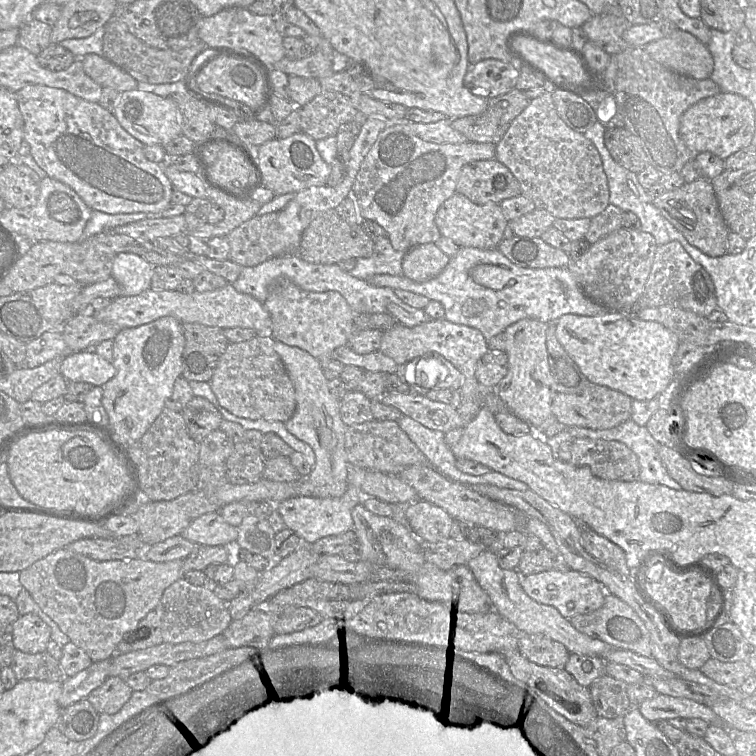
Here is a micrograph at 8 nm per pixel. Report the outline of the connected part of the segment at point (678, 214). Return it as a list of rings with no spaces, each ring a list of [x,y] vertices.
[[[699,178],[684,183],[680,188],[666,191],[653,199],[653,204],[687,241],[701,252],[711,257],[727,253],[727,237],[730,232],[718,207],[718,201],[710,180]]]

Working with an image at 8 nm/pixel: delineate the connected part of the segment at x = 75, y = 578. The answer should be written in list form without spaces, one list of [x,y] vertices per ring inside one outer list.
[[[62,548],[19,572],[19,580],[41,610],[95,663],[112,658],[117,653],[117,645],[123,636],[134,630],[139,622],[157,607],[167,587],[183,577],[183,562],[184,559],[154,562],[144,555],[133,559],[95,561]]]

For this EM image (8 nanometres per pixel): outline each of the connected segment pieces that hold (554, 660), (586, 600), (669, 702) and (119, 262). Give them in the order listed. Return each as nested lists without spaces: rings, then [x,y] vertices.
[[[522,634],[518,651],[529,661],[551,668],[563,668],[570,654],[563,644],[538,634]]]
[[[556,569],[521,576],[521,587],[534,601],[553,606],[566,619],[599,609],[607,594],[602,585],[592,577],[571,569]]]
[[[656,694],[637,706],[641,714],[650,722],[670,718],[700,718],[709,725],[724,726],[713,710],[705,704],[691,699]]]
[[[137,254],[115,255],[112,274],[120,296],[135,296],[150,289],[153,266]]]

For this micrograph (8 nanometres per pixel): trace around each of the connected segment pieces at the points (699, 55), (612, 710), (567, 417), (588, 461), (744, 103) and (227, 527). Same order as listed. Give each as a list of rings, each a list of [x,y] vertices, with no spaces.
[[[675,29],[668,36],[646,44],[644,49],[652,59],[676,73],[695,79],[707,79],[713,72],[714,60],[707,45],[689,32]]]
[[[607,674],[589,686],[592,703],[598,717],[614,719],[632,707],[627,695],[627,684]]]
[[[589,383],[578,394],[555,393],[551,410],[556,420],[566,426],[590,429],[610,429],[631,418],[632,399],[617,390]]]
[[[574,438],[569,463],[586,466],[594,476],[610,481],[634,481],[640,474],[636,454],[616,440]]]
[[[720,92],[696,102],[682,114],[679,124],[680,137],[694,154],[710,152],[723,160],[750,145],[754,132],[755,111],[752,103],[730,92]]]
[[[219,511],[199,516],[181,534],[198,546],[224,546],[236,542],[236,526],[226,523]]]

